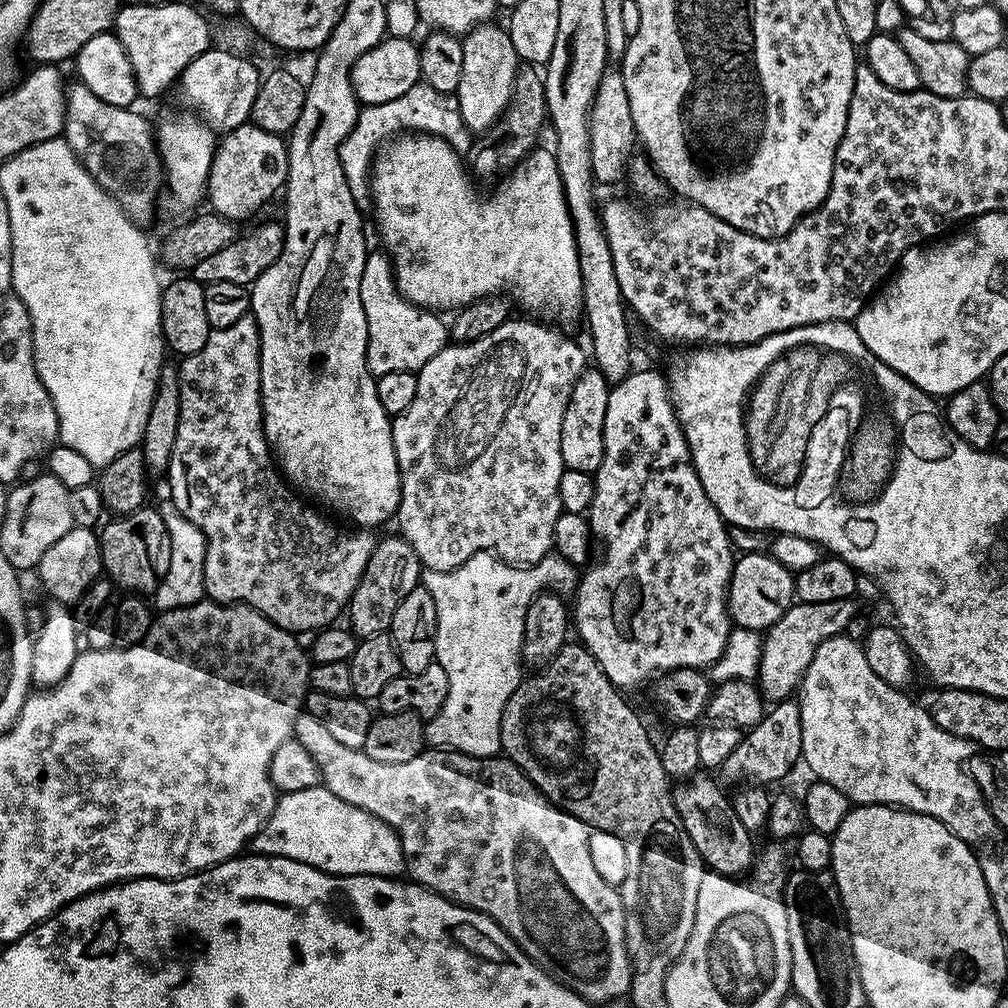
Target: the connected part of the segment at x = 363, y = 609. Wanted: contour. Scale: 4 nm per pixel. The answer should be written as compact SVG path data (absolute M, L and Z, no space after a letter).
M393 534L385 540L377 539L376 549L370 554L370 562L366 562L366 570L354 594L348 599L347 627L360 638L388 632L402 598L406 598L406 594L410 594L410 590L421 583L421 571L422 565L418 554L414 554L414 546L410 546L410 542L406 542L403 536Z

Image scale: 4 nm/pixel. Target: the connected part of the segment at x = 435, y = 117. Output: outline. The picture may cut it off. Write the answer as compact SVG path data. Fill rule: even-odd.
M418 83L410 86L406 94L398 94L398 98L390 98L390 102L378 102L377 104L365 104L361 107L358 118L350 130L348 137L340 147L340 161L342 162L342 174L346 174L346 183L350 185L350 194L354 194L354 202L361 206L367 205L370 200L370 177L372 175L372 162L378 149L385 142L401 134L427 134L440 136L453 146L461 146L470 139L470 133L464 126L464 119L460 113L460 107L455 95L434 90L434 86L426 83Z

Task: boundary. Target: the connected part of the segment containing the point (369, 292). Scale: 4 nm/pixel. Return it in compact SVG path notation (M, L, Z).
M380 250L369 251L368 257L366 258L366 266L362 270L362 310L366 310L366 326L368 327L368 349L366 350L366 358L368 359L368 368L371 370L372 375L375 377L381 376L382 374L390 374L394 370L406 370L407 372L419 373L422 366L426 366L426 362L430 362L430 358L434 358L434 354L438 354L442 349L449 343L450 340L450 328L447 323L444 324L439 320L435 311L419 308L416 304L412 304L409 300L402 295L396 288L396 277L392 275L392 261L388 259L387 255Z

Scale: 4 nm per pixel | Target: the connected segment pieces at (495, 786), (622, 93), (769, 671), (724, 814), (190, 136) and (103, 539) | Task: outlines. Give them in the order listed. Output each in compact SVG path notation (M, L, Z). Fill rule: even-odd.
M301 711L300 717L296 719L296 730L294 739L302 742L306 746L306 751L314 762L318 762L320 779L323 787L334 794L334 798L342 798L342 802L350 802L350 806L358 806L358 810L366 810L374 814L382 822L386 822L396 835L400 838L400 845L404 851L404 863L406 872L415 883L431 892L437 892L439 896L444 896L447 900L453 900L454 903L460 904L464 908L472 908L475 912L481 912L490 917L513 942L517 944L531 960L534 961L547 976L552 976L557 982L566 985L567 988L578 993L583 1000L587 1000L589 1005L606 1006L611 1000L618 1000L627 997L632 990L632 959L628 956L626 950L626 918L624 917L624 907L619 891L615 887L609 886L602 882L598 875L598 870L594 870L594 862L590 859L590 831L587 824L583 824L576 816L571 816L563 808L555 805L538 791L530 782L528 775L510 759L503 755L495 756L468 756L465 752L453 752L451 750L425 750L418 754L418 758L410 758L410 762L374 762L370 754L366 754L363 748L351 748L345 746L343 742L337 742L334 737L326 731L326 726L318 722L308 711ZM520 836L536 836L540 844L548 844L548 856L556 860L556 868L512 868L512 848L516 848L516 840Z
M619 71L606 72L601 78L590 107L588 122L591 169L595 181L602 185L612 184L619 179L622 180L630 163L632 146L636 144L636 135L628 94Z
M852 598L809 604L796 602L763 633L758 687L769 701L789 699L799 689L818 646L822 646L822 642L830 638L845 635L853 627L855 603L857 604L857 601Z
M696 776L673 791L678 818L686 834L690 834L690 842L694 842L698 854L711 871L720 872L723 876L740 878L753 867L754 836L746 830L746 826L742 826L742 822L738 822L738 814L732 808L732 800L728 796L726 798L717 781L712 780Z
M195 111L168 112L154 124L154 139L160 153L166 188L172 192L172 202L178 208L196 208L206 196L208 172L216 156L218 136Z
M145 506L139 508L137 512L131 512L125 516L116 516L112 518L112 521L110 520L98 532L103 575L117 589L124 588L120 590L123 590L125 593L155 593L158 583L158 568L156 572L155 566L152 565L152 552L148 549L148 540L144 536L163 537L165 535L162 514L155 507Z

